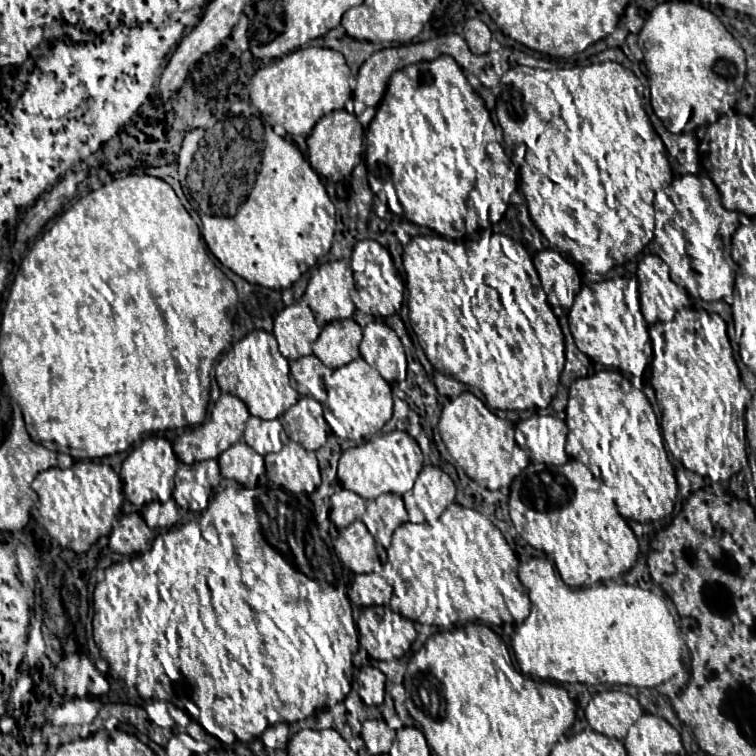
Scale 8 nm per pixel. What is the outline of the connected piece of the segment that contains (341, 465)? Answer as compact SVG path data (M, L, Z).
M401 430L377 432L359 446L347 448L338 461L337 480L343 488L359 494L365 500L377 498L379 494L405 494L413 488L415 478L423 468L423 454L419 444Z

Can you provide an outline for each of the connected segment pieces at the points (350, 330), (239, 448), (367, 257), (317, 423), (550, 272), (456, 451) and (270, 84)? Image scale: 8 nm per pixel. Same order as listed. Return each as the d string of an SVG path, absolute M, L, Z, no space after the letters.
M337 320L321 328L319 338L313 342L313 354L327 366L339 368L359 358L361 326L353 320Z
M243 442L233 444L233 448L227 448L219 456L219 466L224 478L237 480L241 486L247 488L253 488L265 472L263 456Z
M359 240L353 248L351 256L351 270L355 274L355 290L353 290L353 304L359 312L371 316L391 316L399 312L403 302L403 280L399 278L391 254L385 246L377 240Z
M299 398L281 418L287 436L305 450L319 450L329 436L329 424L323 418L323 404L313 398Z
M541 250L533 258L541 286L551 306L571 308L575 294L582 287L581 274L575 264L559 250Z
M463 392L445 404L439 420L439 434L453 460L467 472L467 476L489 490L509 486L511 480L529 464L529 454L515 442L513 430L507 428L503 420L471 392Z
M307 46L257 70L245 90L251 104L273 124L283 126L289 136L309 136L323 114L345 106L351 92L347 78L349 70L341 54L329 48Z

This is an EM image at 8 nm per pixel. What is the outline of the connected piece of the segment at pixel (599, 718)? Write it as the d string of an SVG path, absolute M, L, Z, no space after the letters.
M619 690L595 694L584 709L584 717L595 732L617 740L625 740L629 726L637 722L641 714L643 708L639 702Z

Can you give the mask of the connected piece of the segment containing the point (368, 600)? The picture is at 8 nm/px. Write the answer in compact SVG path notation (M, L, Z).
M357 574L351 588L349 598L355 606L389 606L393 588L387 584L385 578L377 574Z

